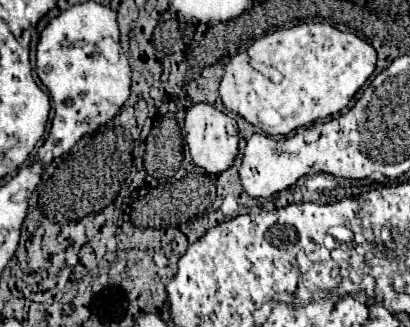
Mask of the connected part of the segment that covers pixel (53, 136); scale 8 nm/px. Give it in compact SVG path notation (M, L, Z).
M88 1L50 19L46 29L40 33L36 71L48 87L54 103L50 133L38 153L50 161L68 153L82 135L108 123L130 97L130 65L120 47L116 11Z

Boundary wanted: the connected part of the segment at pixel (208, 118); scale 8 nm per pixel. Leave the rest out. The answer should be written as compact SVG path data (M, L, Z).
M196 103L188 109L186 121L184 121L184 131L186 131L186 143L192 155L192 161L206 169L208 173L222 173L228 167L234 165L236 155L238 155L238 125L236 121L218 111L214 105L208 103Z

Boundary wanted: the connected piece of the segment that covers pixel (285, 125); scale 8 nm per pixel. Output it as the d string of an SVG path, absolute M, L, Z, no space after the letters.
M302 23L292 29L274 31L258 39L246 53L232 57L220 81L220 97L228 111L242 115L268 135L288 135L296 127L314 123L322 117L336 117L370 79L376 69L376 49L352 33L344 33L326 23Z

